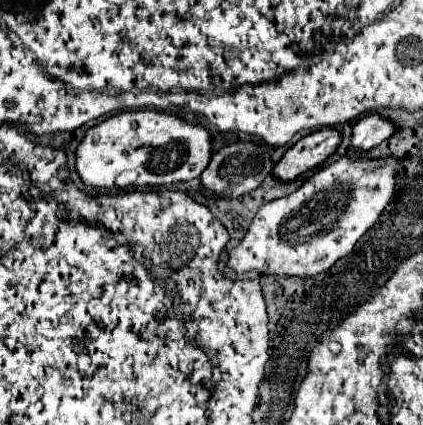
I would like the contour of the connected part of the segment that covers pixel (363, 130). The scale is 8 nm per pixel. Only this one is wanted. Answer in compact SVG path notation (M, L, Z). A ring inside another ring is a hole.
M373 112L373 114L363 116L363 118L355 124L353 136L351 136L351 144L353 144L355 148L371 150L371 148L379 146L383 140L387 140L389 136L393 136L395 130L397 130L397 126L395 126L389 118Z

